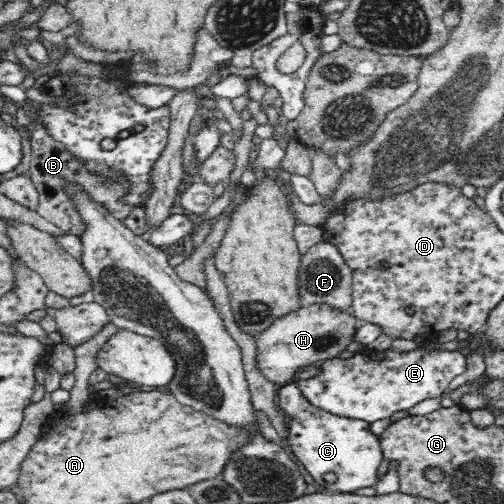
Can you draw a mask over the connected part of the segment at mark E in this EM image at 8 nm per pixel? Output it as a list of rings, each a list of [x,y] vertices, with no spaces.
[[[423,346],[404,351],[390,347],[381,352],[362,350],[346,359],[326,359],[320,363],[316,376],[294,384],[311,406],[371,423],[390,418],[399,410],[408,410],[422,400],[446,395],[450,382],[466,370],[466,359],[457,350]]]

